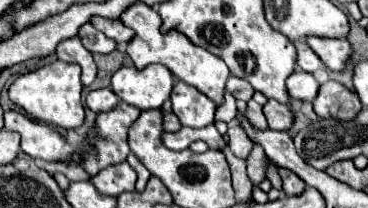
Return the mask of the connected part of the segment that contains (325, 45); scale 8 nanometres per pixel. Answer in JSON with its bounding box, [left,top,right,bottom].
[305,36,351,70]

